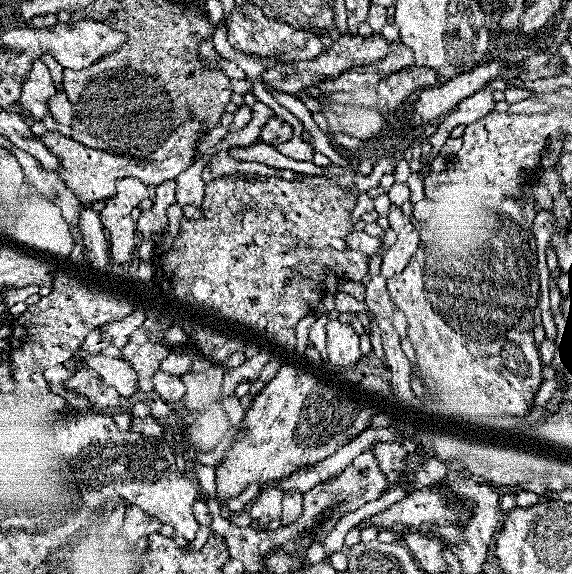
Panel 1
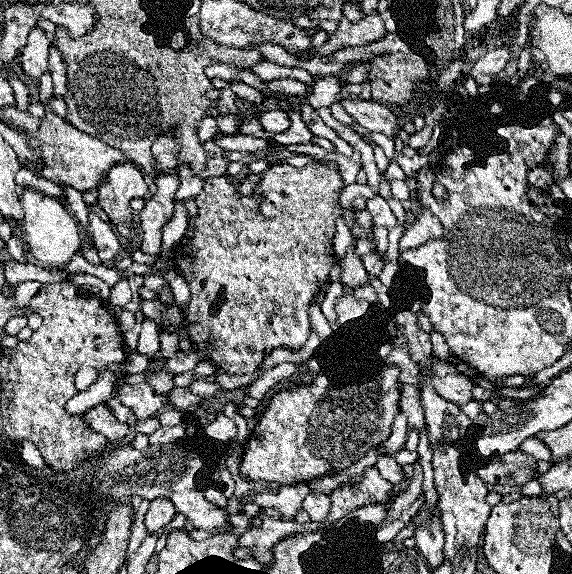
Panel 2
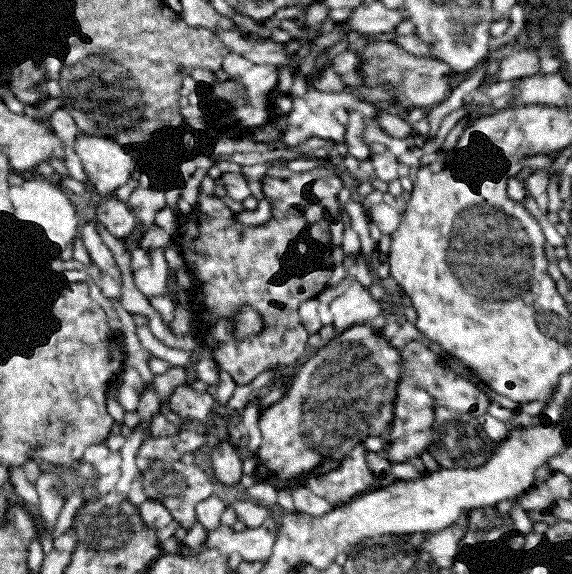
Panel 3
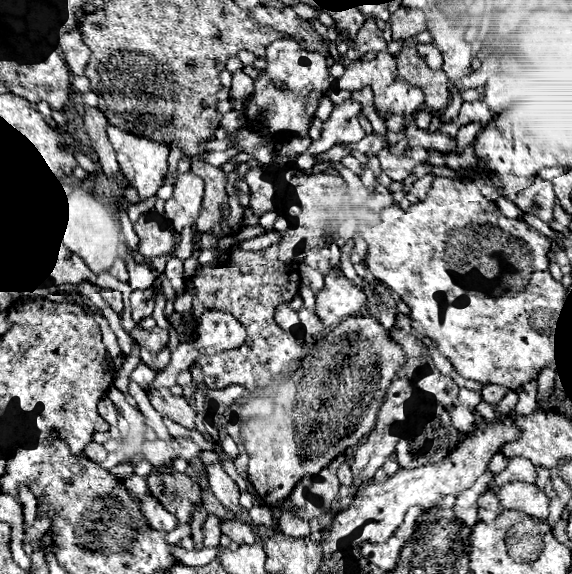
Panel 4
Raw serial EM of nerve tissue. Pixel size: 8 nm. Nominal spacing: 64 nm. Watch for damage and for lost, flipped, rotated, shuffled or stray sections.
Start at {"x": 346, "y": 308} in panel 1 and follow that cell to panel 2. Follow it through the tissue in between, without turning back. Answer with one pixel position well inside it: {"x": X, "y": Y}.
{"x": 351, "y": 274}

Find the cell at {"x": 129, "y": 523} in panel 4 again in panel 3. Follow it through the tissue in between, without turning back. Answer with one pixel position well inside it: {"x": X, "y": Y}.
{"x": 112, "y": 549}

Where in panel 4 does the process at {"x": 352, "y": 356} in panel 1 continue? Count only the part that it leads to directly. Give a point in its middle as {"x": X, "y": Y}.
{"x": 338, "y": 298}

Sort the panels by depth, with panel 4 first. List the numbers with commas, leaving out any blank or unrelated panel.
4, 3, 2, 1

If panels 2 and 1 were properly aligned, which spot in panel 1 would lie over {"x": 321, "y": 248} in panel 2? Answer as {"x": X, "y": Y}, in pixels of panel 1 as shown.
{"x": 303, "y": 278}

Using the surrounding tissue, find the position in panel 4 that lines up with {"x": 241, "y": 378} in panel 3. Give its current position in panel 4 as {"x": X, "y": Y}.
{"x": 217, "y": 387}

